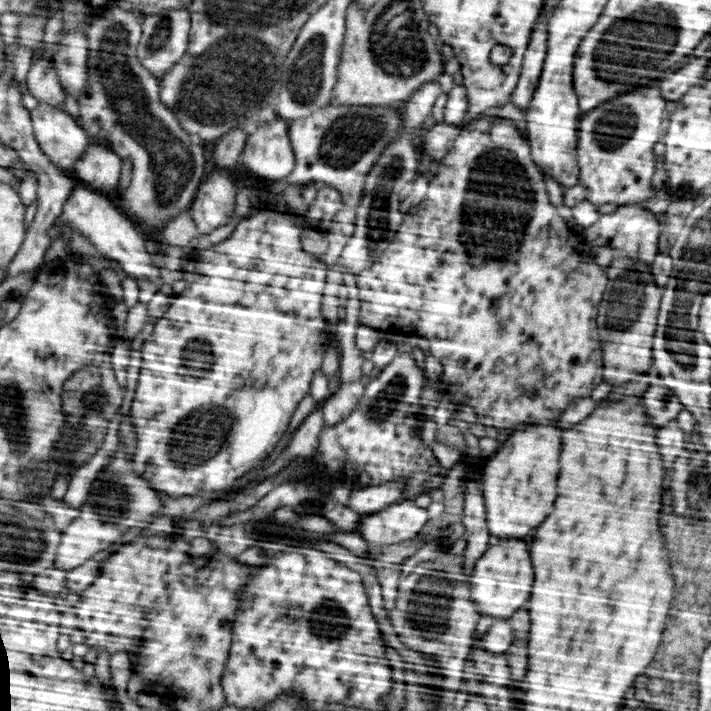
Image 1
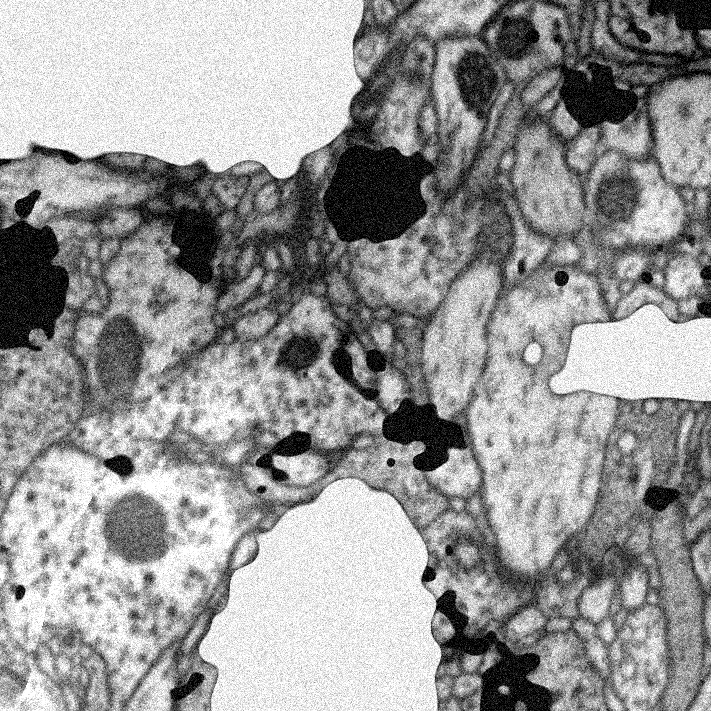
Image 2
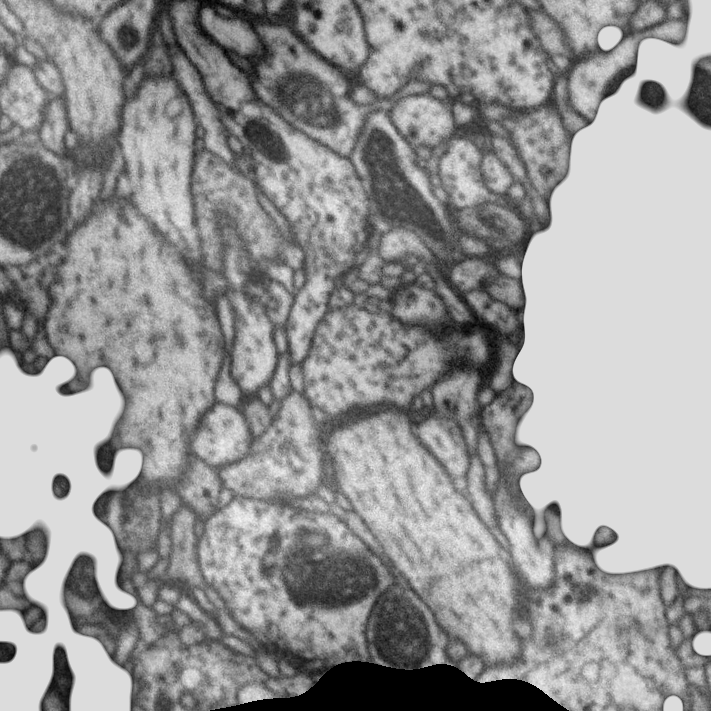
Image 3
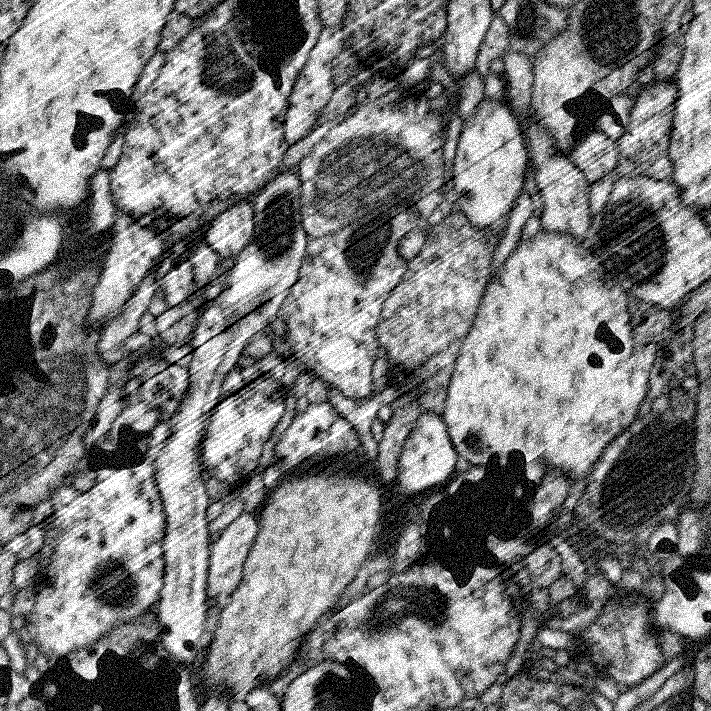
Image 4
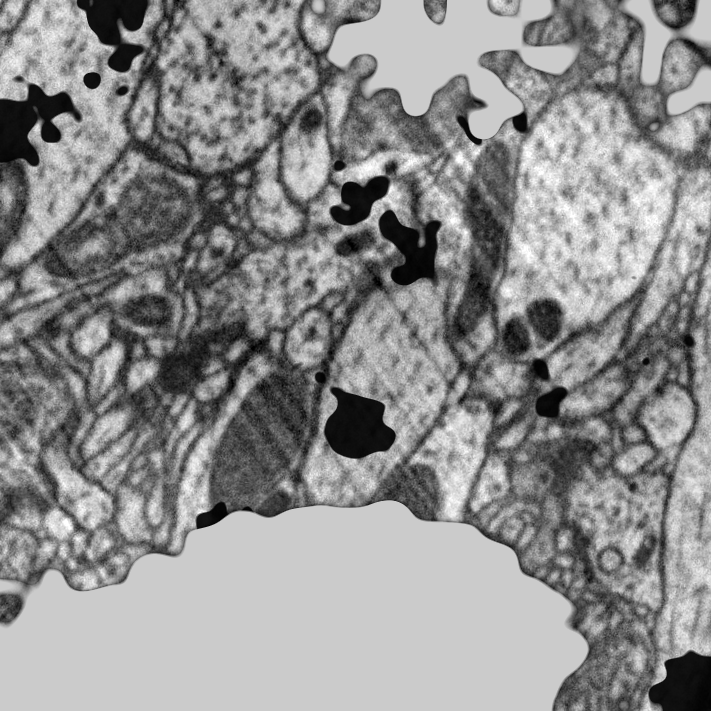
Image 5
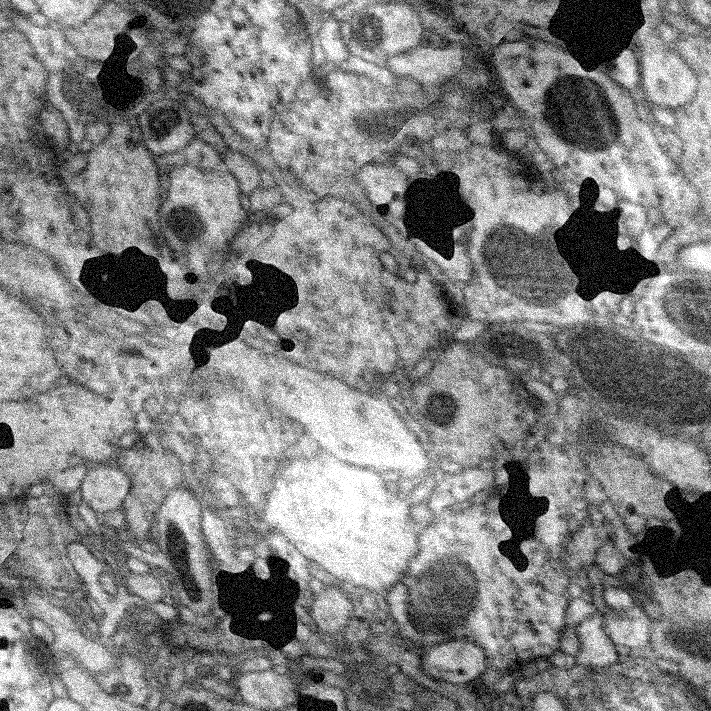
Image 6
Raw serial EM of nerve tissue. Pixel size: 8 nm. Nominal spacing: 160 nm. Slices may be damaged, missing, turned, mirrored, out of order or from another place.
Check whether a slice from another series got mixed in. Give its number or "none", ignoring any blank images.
6

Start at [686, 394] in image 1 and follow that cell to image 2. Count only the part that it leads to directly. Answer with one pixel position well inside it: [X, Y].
[631, 132]

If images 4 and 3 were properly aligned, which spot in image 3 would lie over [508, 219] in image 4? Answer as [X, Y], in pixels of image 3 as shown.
[149, 151]

